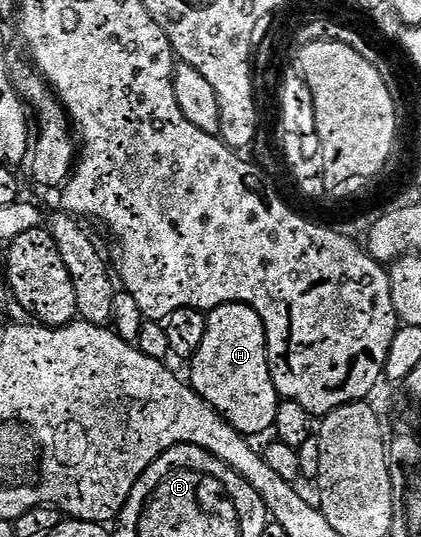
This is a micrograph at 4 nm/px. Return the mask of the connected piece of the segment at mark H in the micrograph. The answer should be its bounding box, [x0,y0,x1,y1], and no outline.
[190,304,281,438]

